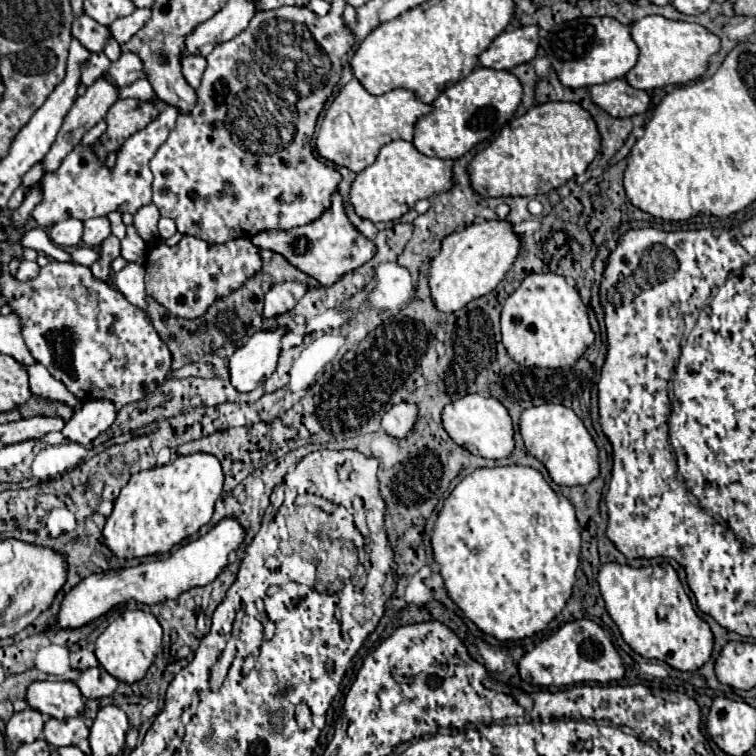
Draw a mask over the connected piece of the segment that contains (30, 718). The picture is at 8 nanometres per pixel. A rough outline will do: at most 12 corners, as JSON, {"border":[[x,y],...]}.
{"border":[[33,708],[15,712],[7,726],[11,742],[41,738],[43,714]]}

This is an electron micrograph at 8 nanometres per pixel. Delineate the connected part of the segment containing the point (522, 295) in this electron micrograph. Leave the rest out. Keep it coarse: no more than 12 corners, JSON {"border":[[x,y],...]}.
{"border":[[553,272],[507,298],[517,364],[573,366],[595,340],[577,288]]}

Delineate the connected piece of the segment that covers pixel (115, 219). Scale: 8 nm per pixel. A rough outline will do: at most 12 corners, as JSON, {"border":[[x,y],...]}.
{"border":[[107,214],[111,220],[111,232],[117,238],[125,236],[125,224],[121,214]]}

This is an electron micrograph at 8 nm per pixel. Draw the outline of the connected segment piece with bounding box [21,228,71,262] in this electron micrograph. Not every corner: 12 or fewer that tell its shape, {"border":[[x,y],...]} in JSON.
{"border":[[41,228],[25,232],[21,244],[59,262],[71,262]]}

